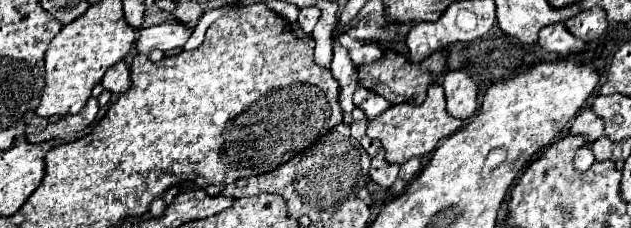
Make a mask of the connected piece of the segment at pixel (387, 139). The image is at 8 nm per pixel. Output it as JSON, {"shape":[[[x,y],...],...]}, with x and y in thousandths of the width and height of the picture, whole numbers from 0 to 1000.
{"shape":[[[688,360],[678,386],[678,421],[672,456],[653,465],[653,456],[624,456],[609,500],[583,535],[580,588],[586,605],[596,605],[605,623],[605,649],[612,667],[612,711],[618,719],[640,719],[643,702],[656,684],[675,684],[681,675],[697,614],[719,588],[732,553],[732,526],[716,518],[707,500],[707,447],[704,447],[704,395],[694,360]]]}

